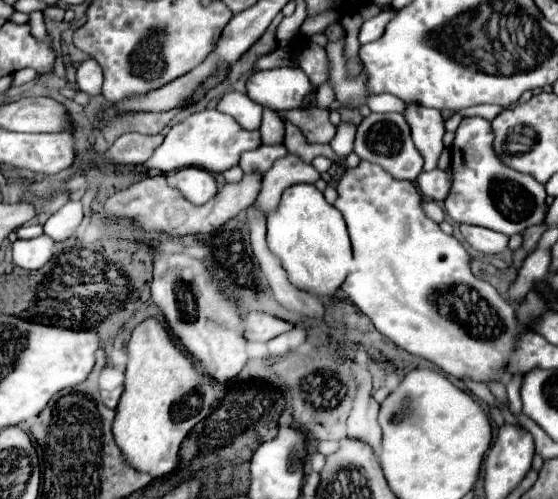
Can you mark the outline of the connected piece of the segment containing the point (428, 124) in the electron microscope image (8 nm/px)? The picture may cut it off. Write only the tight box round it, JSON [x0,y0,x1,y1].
[404,104,446,170]

